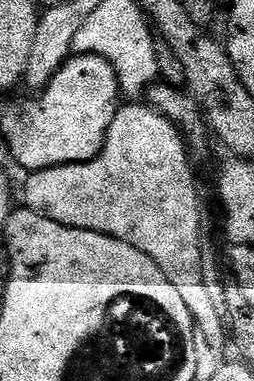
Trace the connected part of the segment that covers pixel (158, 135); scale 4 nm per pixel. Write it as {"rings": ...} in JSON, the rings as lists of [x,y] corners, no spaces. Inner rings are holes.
{"rings":[[[124,104],[119,107],[117,115],[114,116],[104,147],[101,148],[101,152],[96,158],[90,159],[89,162],[66,163],[63,166],[50,167],[48,170],[31,171],[27,175],[28,183],[24,186],[24,198],[28,201],[25,202],[27,209],[38,212],[50,220],[61,222],[63,226],[72,226],[76,230],[93,230],[99,234],[108,234],[112,238],[117,238],[134,248],[138,248],[138,252],[153,258],[159,264],[160,269],[167,274],[174,284],[174,288],[178,288],[182,300],[186,300],[186,308],[190,308],[190,316],[200,318],[200,326],[204,326],[204,334],[208,334],[208,338],[220,338],[220,321],[225,318],[225,315],[222,310],[216,307],[216,298],[212,295],[207,280],[204,279],[204,246],[200,243],[200,194],[196,191],[196,174],[192,171],[192,166],[194,166],[194,162],[190,157],[185,138],[175,123],[148,104],[142,104],[142,106]]]}

